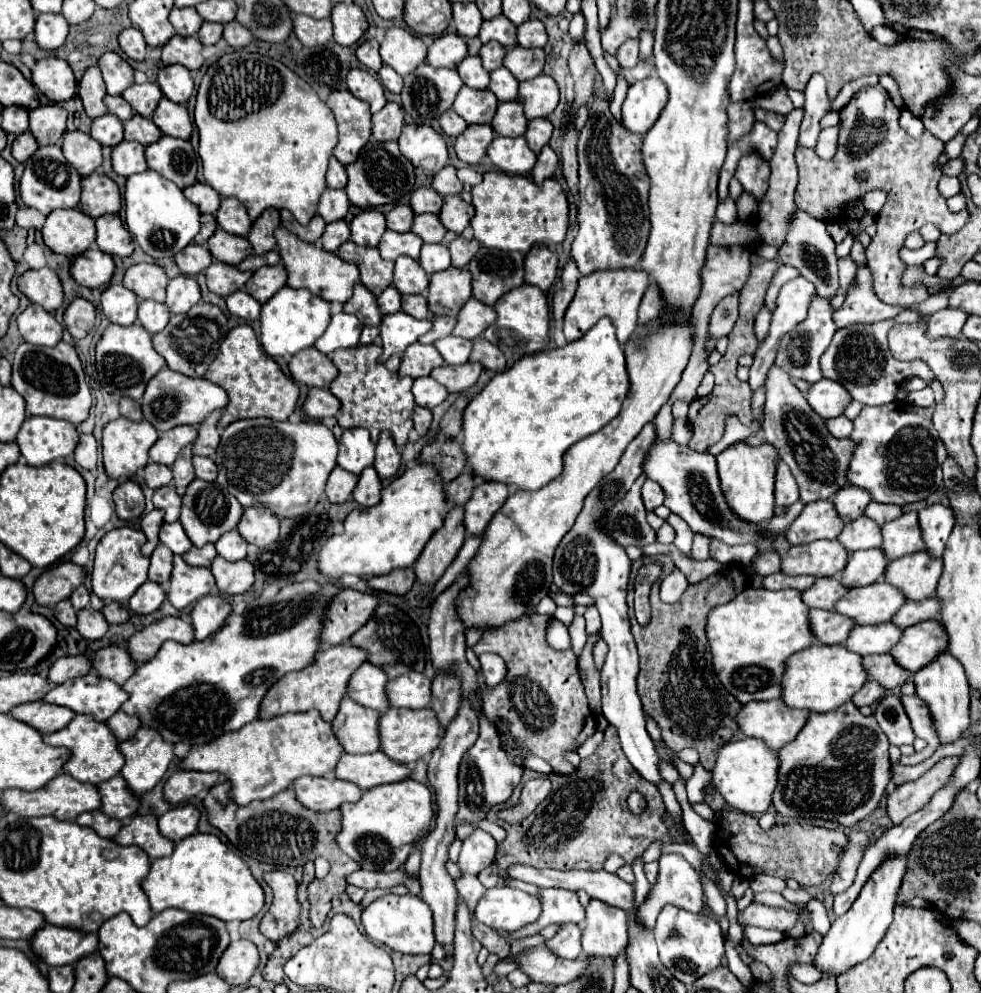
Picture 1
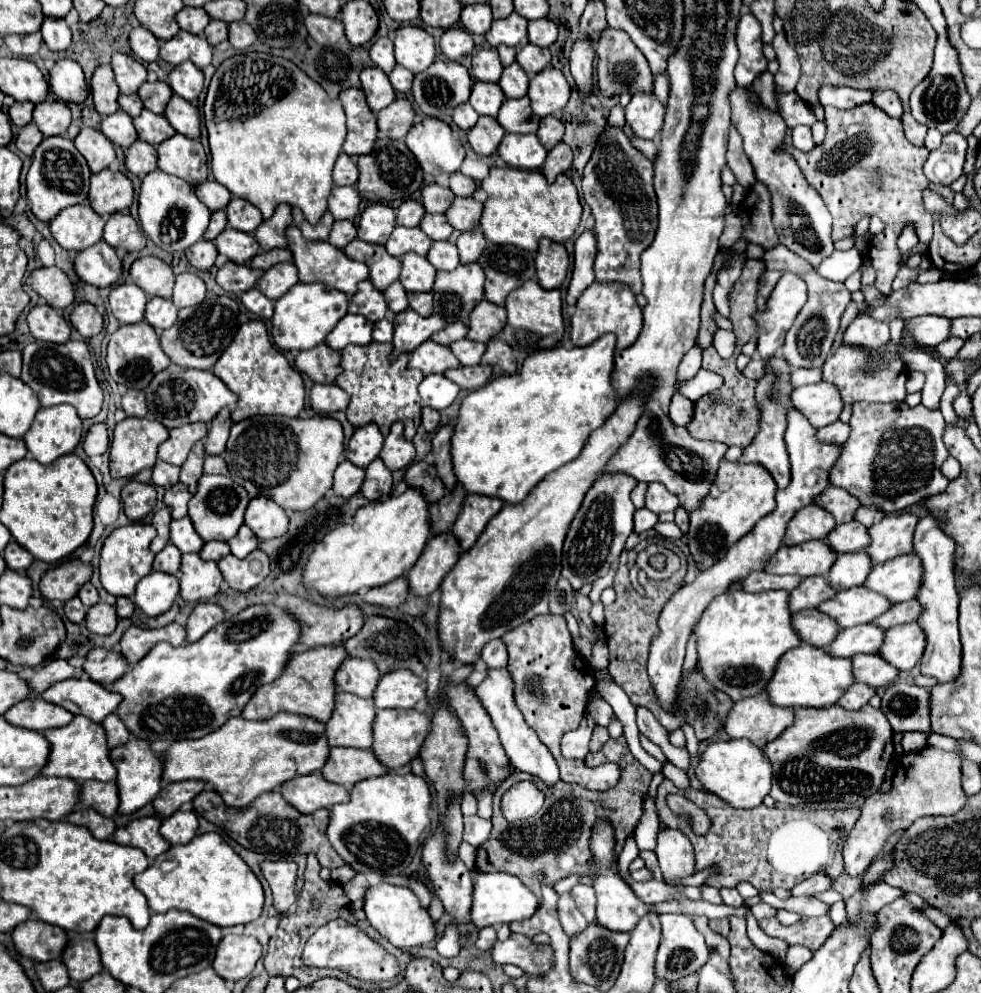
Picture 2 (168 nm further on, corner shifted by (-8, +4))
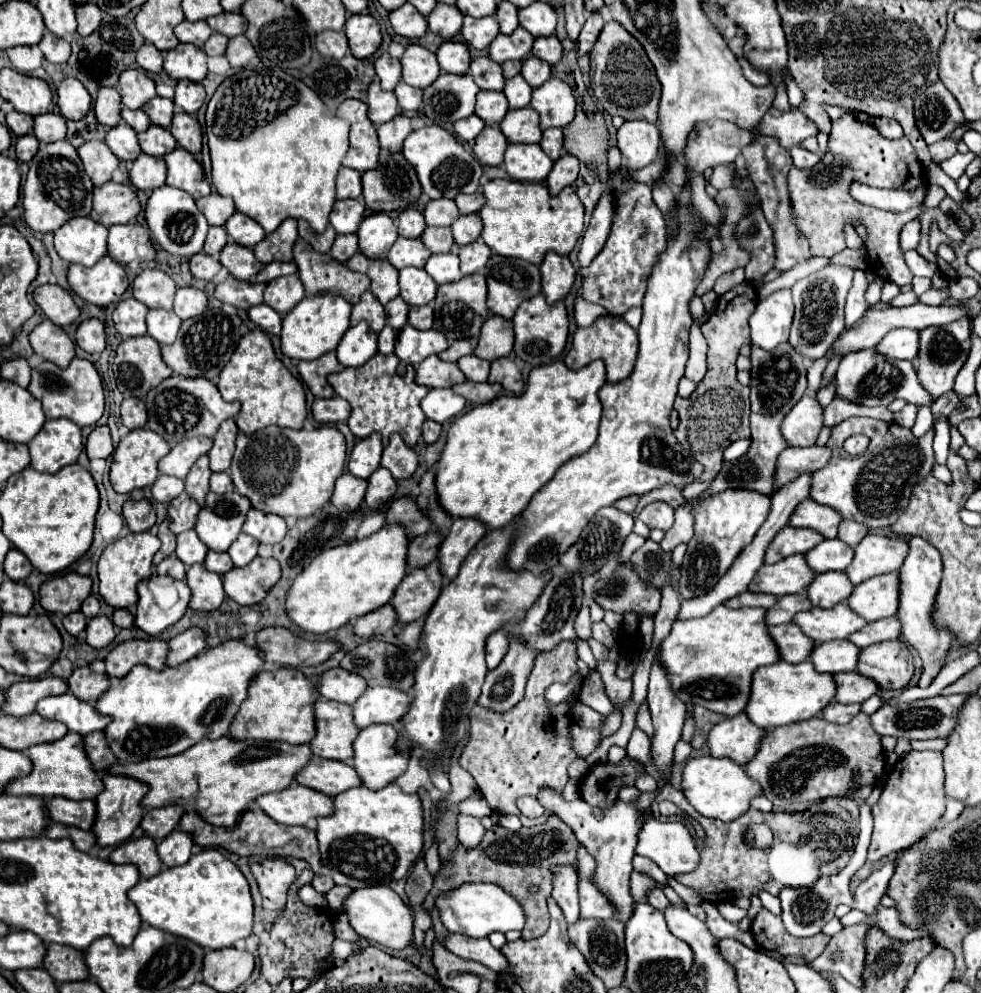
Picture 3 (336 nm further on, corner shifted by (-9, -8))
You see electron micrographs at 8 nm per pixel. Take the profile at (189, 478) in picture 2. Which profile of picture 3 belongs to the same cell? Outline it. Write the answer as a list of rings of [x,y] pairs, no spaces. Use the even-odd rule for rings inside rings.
[[[202,455],[202,457],[198,457],[198,461],[190,469],[188,477],[184,479],[186,481],[186,493],[194,501],[198,501],[200,507],[204,505],[204,497],[208,493],[208,479],[210,479],[210,475],[212,475],[212,471],[208,467],[208,455]]]

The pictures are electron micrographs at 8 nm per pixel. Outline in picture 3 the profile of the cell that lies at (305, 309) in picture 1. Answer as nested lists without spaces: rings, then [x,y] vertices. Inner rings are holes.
[[[306,295],[292,311],[282,319],[282,353],[290,359],[318,359],[324,353],[330,353],[338,347],[342,335],[350,327],[352,305],[340,295]]]

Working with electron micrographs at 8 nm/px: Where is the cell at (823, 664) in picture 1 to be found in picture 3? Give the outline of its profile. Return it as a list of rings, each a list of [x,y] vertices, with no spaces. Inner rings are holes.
[[[778,661],[774,665],[764,665],[762,669],[758,669],[758,673],[754,673],[752,695],[744,713],[758,727],[770,731],[780,725],[816,717],[834,699],[834,695],[836,695],[836,681],[832,673],[818,673],[810,661],[802,661],[796,665]]]

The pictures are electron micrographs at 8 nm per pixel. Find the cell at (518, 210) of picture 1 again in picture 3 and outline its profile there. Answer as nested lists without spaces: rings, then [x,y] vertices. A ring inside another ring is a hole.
[[[494,179],[484,185],[484,197],[486,203],[480,209],[484,221],[482,239],[502,257],[522,257],[524,261],[540,265],[548,251],[568,255],[582,235],[584,205],[572,187],[566,187],[562,193],[552,197],[540,183]]]

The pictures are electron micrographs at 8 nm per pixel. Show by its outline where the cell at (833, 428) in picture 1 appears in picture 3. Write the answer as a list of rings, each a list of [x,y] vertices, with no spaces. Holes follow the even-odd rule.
[[[812,445],[812,447],[788,447],[778,457],[778,485],[786,485],[802,471],[818,471],[822,469],[832,457],[832,451],[826,445]]]

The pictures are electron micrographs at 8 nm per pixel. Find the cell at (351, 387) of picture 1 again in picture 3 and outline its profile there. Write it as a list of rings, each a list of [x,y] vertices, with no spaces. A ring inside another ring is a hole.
[[[377,353],[362,367],[346,367],[344,371],[332,373],[328,377],[336,395],[340,395],[352,405],[348,427],[358,439],[364,439],[374,431],[382,435],[384,445],[388,443],[388,437],[392,433],[400,433],[408,447],[414,447],[416,441],[420,439],[422,423],[426,419],[420,409],[420,399],[428,393],[428,387],[418,385],[412,373],[408,373],[406,377],[396,375],[396,365],[399,363],[400,360],[395,354]]]

